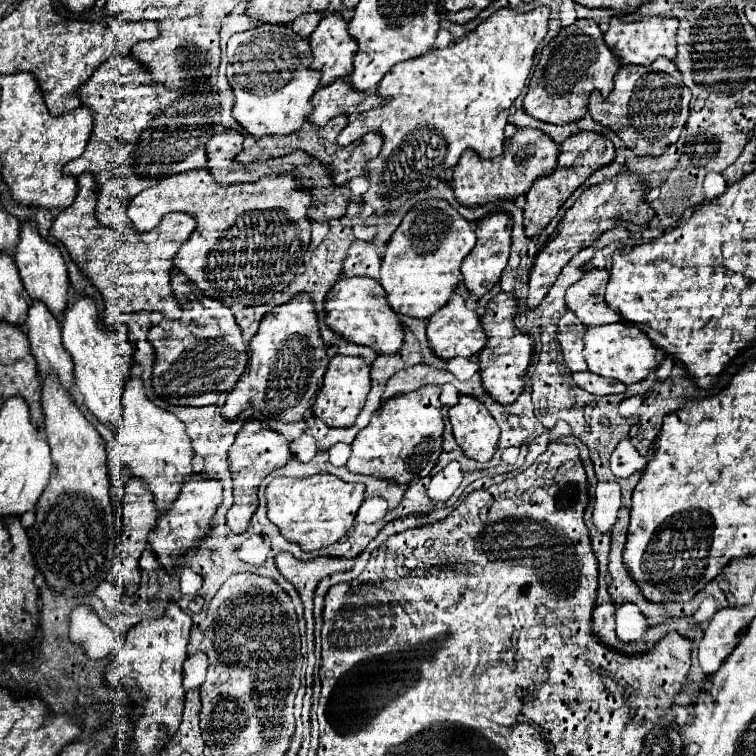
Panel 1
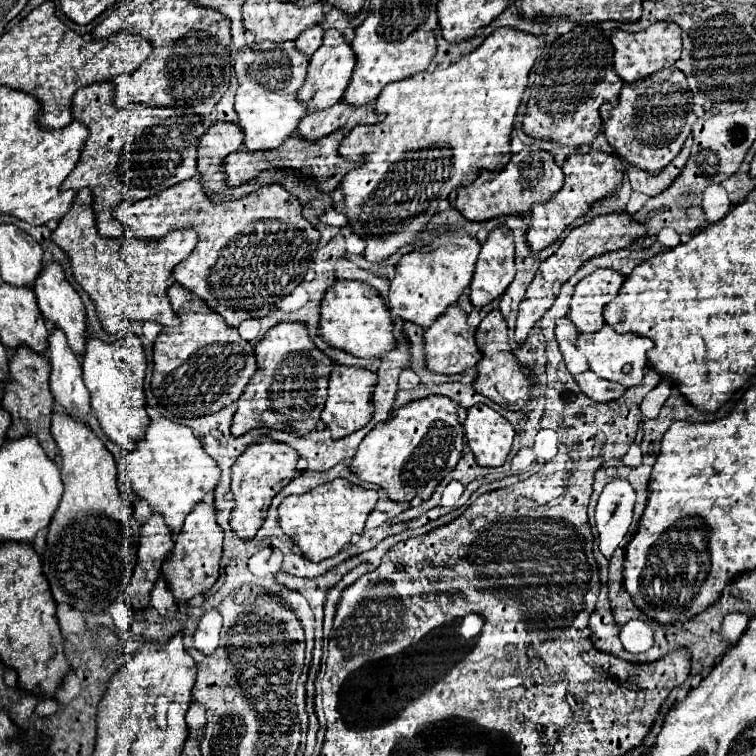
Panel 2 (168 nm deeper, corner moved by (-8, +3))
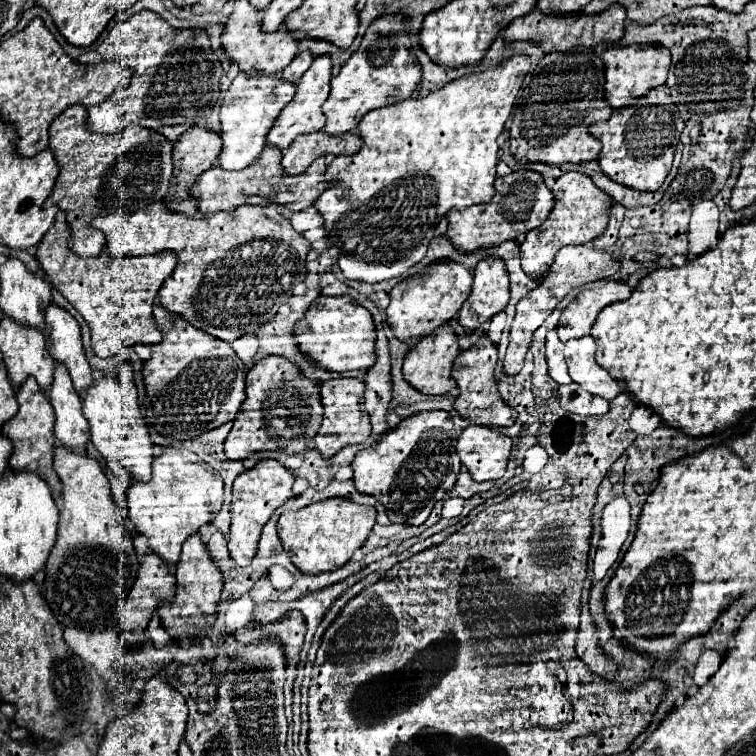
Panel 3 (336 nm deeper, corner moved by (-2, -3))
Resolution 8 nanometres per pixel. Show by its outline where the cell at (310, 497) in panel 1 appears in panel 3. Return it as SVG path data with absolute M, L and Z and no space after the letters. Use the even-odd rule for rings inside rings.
M329 498L325 502L305 506L297 512L283 512L277 524L277 532L291 562L303 574L321 574L337 570L343 564L347 564L353 552L365 544L373 526L375 526L373 506L359 506L345 498Z

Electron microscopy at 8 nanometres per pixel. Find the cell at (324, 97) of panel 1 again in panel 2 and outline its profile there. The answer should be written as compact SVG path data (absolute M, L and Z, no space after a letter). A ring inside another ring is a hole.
M333 104L331 108L319 110L319 112L309 112L301 118L297 134L301 134L307 140L319 140L337 128L355 128L357 124L377 124L381 122L383 116L375 112L373 104L363 104L359 108L351 108L351 104Z

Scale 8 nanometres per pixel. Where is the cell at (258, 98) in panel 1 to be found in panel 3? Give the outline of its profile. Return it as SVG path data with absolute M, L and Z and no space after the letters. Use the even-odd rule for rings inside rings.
M237 74L231 82L219 112L221 122L221 154L217 156L219 166L223 170L243 170L245 166L253 164L257 156L265 148L267 132L271 130L273 122L277 120L279 112L287 106L287 102L295 94L295 84L285 84L277 74Z

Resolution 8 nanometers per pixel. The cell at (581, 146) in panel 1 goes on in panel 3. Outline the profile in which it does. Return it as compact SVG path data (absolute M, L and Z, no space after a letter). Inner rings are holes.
M567 172L555 180L551 190L555 194L555 208L537 230L525 234L525 240L521 244L521 268L535 280L541 280L549 272L555 254L563 246L589 244L593 238L605 232L609 222L611 198L605 196L589 176L581 172Z

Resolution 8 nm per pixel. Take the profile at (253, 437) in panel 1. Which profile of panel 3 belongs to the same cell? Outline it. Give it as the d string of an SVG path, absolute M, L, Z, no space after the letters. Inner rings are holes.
M261 460L253 470L243 472L235 478L233 484L233 502L231 502L231 532L229 532L229 554L239 566L249 566L253 556L257 554L257 542L265 522L273 516L273 512L283 506L289 498L293 498L291 486L295 478L275 460Z

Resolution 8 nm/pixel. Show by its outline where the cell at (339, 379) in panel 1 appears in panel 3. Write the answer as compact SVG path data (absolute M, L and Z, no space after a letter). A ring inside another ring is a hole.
M337 378L321 384L321 404L325 408L323 414L323 424L315 438L311 440L311 446L323 454L323 458L333 458L341 448L351 446L351 444L361 444L369 438L369 416L363 410L363 382L357 378Z

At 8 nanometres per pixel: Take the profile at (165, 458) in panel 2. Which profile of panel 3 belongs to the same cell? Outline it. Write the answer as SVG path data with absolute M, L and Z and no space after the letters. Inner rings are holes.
M163 448L163 454L153 460L153 478L145 484L135 482L129 488L129 518L135 524L137 534L145 536L149 550L171 566L179 562L183 542L191 534L197 534L203 524L211 524L221 506L221 476L189 450Z

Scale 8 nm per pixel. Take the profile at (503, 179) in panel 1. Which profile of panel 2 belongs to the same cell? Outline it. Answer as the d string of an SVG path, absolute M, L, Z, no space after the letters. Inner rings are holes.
M519 152L513 154L507 166L499 172L479 172L479 176L469 186L457 188L455 208L467 220L489 220L503 214L527 214L535 202L547 202L563 186L563 170L555 164L553 154L539 152Z

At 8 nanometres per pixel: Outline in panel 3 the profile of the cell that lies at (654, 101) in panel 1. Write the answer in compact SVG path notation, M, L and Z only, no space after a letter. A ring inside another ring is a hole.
M675 104L669 106L629 106L613 110L613 116L603 124L593 124L591 134L603 144L599 154L601 170L615 182L639 192L655 192L667 178L673 162L673 152L685 124Z

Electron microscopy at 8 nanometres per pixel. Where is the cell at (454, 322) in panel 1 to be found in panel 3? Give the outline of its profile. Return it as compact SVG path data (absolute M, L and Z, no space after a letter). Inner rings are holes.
M443 332L439 336L425 336L405 356L403 378L421 394L429 394L429 396L447 394L451 388L455 388L455 380L451 376L451 366L457 356L459 356L459 338L453 332Z

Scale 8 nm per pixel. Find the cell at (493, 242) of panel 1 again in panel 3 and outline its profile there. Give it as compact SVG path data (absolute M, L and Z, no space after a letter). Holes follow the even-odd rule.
M485 258L475 268L473 290L459 310L459 322L467 332L475 332L483 322L503 312L509 302L509 276L499 258Z

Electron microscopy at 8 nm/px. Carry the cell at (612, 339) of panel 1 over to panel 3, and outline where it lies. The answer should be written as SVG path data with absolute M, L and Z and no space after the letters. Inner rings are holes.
M583 336L577 340L569 340L565 344L565 360L569 366L569 376L583 390L601 396L605 400L613 400L621 390L621 382L613 380L607 370L603 370L593 358L593 338Z

